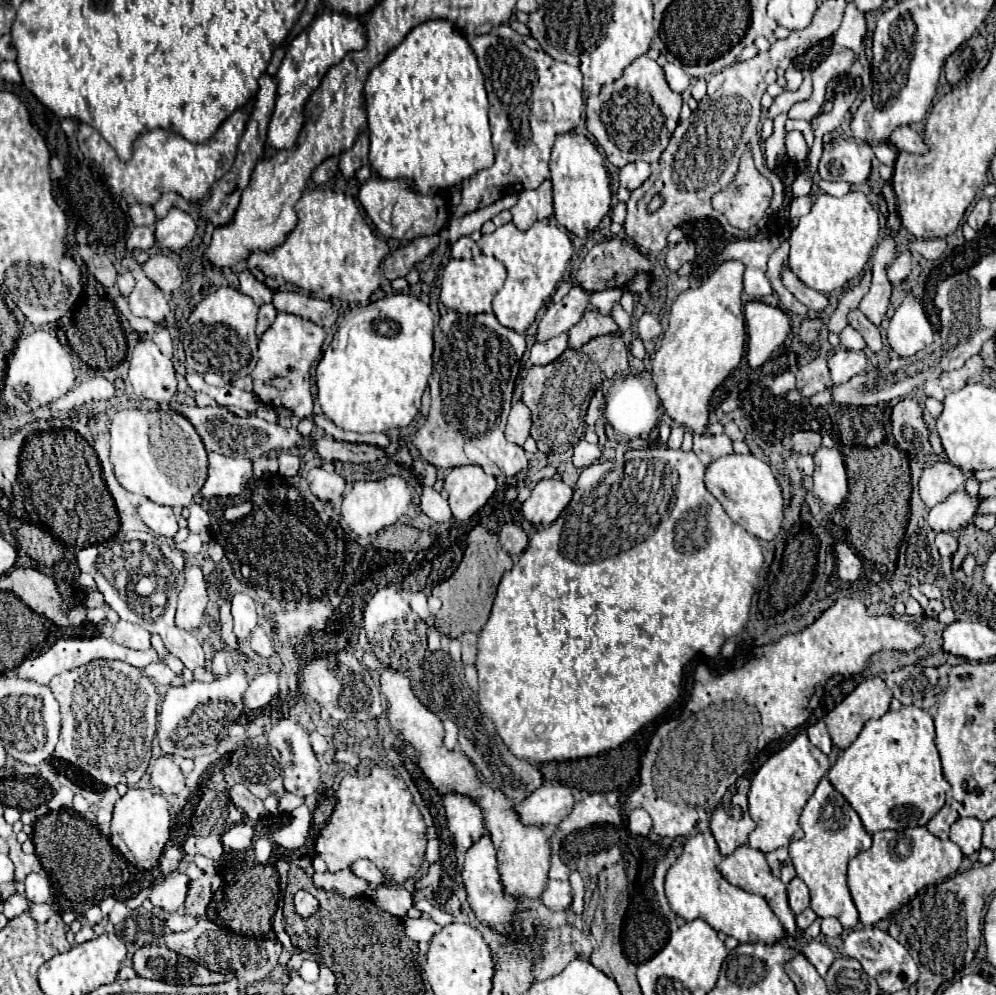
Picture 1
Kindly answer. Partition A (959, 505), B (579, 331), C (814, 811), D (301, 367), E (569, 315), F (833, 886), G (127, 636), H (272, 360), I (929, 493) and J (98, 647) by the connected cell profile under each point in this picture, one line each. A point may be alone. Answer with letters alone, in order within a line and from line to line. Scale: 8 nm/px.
A
B
C F
D H
E
G
I
J

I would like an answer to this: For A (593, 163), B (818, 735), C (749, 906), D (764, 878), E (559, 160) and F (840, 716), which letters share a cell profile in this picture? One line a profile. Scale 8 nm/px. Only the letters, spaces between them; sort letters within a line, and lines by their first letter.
A E
B
C
D
F

